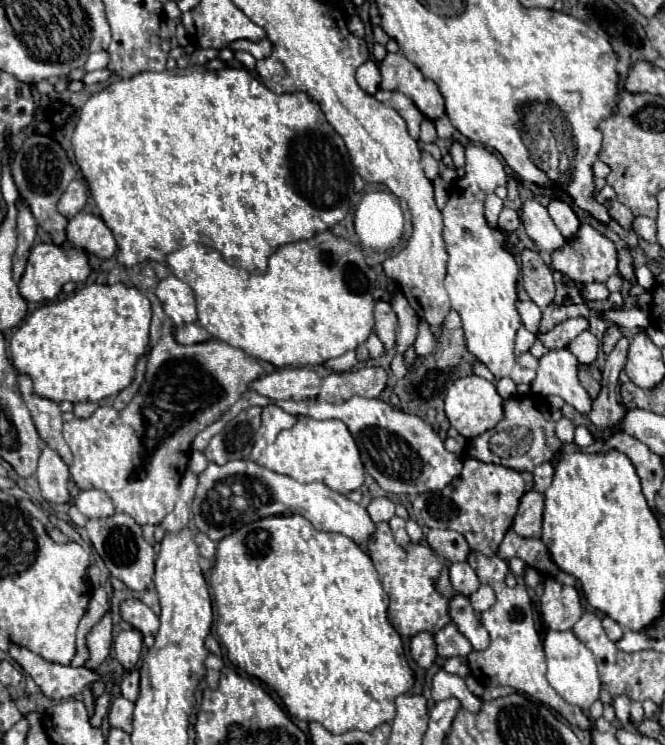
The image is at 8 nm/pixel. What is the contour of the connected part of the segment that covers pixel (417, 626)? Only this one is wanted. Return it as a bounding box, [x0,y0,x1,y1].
[368,522,450,636]

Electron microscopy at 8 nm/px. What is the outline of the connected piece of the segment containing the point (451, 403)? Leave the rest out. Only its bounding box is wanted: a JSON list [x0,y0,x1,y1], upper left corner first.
[444,376,502,440]

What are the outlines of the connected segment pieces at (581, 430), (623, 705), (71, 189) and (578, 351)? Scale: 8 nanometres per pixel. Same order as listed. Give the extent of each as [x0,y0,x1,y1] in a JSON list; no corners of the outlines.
[[574,426,594,448],[614,696,630,726],[58,180,86,218],[568,332,600,364]]

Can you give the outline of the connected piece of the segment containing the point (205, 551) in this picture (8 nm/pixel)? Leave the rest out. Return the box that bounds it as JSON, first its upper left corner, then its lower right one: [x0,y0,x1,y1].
[196,534,216,558]

